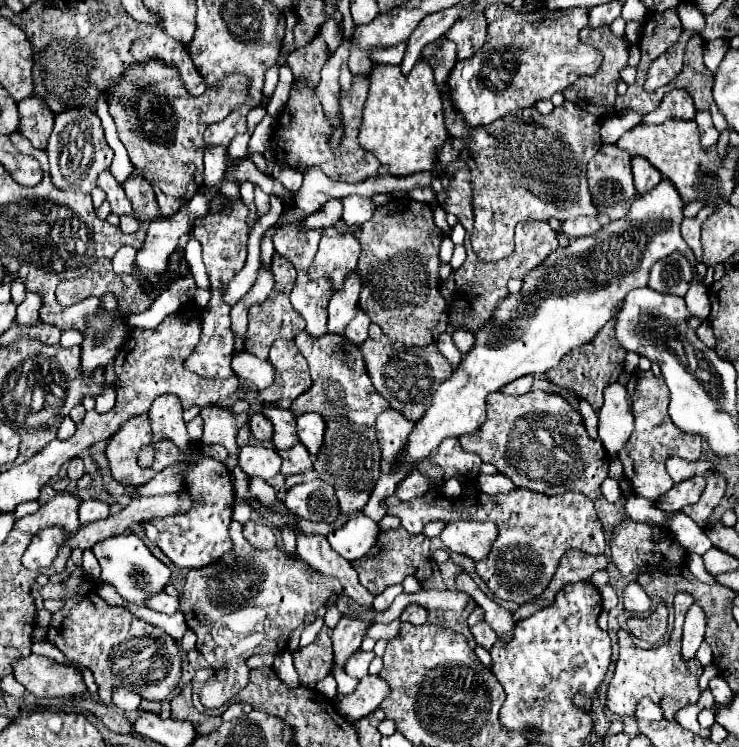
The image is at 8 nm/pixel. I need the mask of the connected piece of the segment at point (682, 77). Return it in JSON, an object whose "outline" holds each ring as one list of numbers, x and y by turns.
{"outline":[[692,36,686,44,684,70,674,80,674,88,686,90,694,98,696,110,708,110,712,104,712,84,714,76,702,64,702,38]]}

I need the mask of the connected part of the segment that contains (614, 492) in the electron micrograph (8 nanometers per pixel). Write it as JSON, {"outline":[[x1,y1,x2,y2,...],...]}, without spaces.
{"outline":[[606,478,604,480,604,484,600,486,600,492,602,492,602,496,608,500,608,502,618,502,618,500,622,500,622,490,620,490,620,486,618,486,618,482,616,480,612,480,612,478]]}

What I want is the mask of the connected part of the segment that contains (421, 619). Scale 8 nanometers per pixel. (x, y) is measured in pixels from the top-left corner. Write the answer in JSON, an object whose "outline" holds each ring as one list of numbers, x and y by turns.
{"outline":[[420,604,406,606,406,610,400,616,402,622,410,622,410,624,426,624,426,618,428,618,428,612]]}

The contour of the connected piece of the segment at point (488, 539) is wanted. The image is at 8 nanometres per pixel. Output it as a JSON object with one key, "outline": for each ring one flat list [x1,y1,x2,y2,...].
{"outline":[[454,520,444,526,440,540,450,552,464,554,472,560,484,560,492,542,496,540,496,524,478,520]]}

